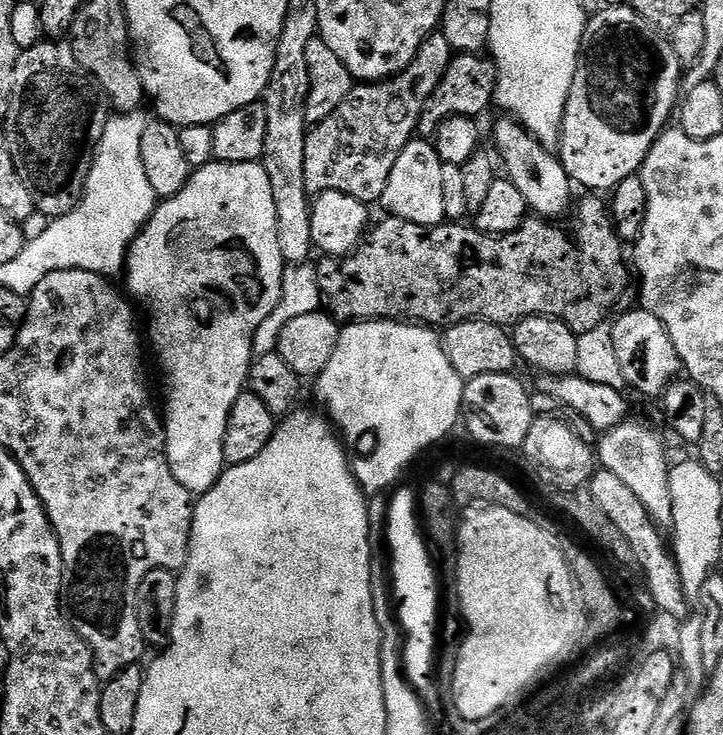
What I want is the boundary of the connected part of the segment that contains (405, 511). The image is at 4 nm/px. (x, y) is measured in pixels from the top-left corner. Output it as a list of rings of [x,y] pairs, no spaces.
[[[399,488],[391,493],[393,496],[390,496],[388,506],[386,531],[390,553],[390,588],[398,605],[398,623],[404,639],[402,667],[413,688],[428,688],[428,681],[434,678],[432,663],[436,660],[436,603],[440,596],[436,593],[436,572],[428,557],[429,545],[418,519],[417,489]]]

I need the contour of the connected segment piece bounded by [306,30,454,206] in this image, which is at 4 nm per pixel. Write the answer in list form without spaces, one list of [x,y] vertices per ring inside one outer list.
[[[437,30],[426,38],[426,42],[422,42],[422,46],[418,50],[414,62],[410,62],[410,66],[406,66],[406,70],[402,70],[396,76],[389,78],[389,80],[360,82],[353,86],[350,90],[350,94],[346,98],[346,102],[342,102],[342,106],[338,106],[338,110],[334,110],[334,114],[330,114],[330,118],[326,118],[321,124],[315,125],[315,127],[308,132],[308,137],[306,138],[306,190],[308,193],[319,194],[321,192],[329,192],[330,190],[338,190],[350,198],[358,198],[363,204],[369,206],[375,205],[375,200],[376,203],[383,201],[386,182],[390,182],[390,170],[394,170],[394,162],[398,162],[398,154],[402,154],[404,147],[417,135],[416,127],[420,121],[422,110],[426,106],[430,94],[434,94],[434,90],[438,90],[438,82],[442,82],[442,78],[450,66],[453,55],[454,53],[450,42],[446,42],[443,31]]]

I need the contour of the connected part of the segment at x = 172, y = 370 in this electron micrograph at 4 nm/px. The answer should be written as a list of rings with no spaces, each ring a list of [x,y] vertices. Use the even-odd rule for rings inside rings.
[[[213,162],[202,166],[193,171],[192,177],[186,182],[186,186],[182,186],[182,190],[178,190],[178,194],[161,199],[154,211],[152,217],[144,223],[144,229],[136,235],[136,241],[128,248],[128,259],[126,261],[126,277],[128,276],[128,288],[126,292],[129,297],[141,309],[142,307],[148,311],[148,316],[152,319],[152,344],[150,340],[150,348],[156,351],[156,356],[160,359],[160,368],[164,371],[164,408],[162,404],[162,419],[164,421],[164,438],[168,442],[168,461],[174,470],[174,478],[178,478],[178,482],[182,482],[182,486],[186,486],[186,490],[193,494],[203,494],[209,492],[211,488],[218,482],[218,478],[223,474],[226,467],[224,463],[224,439],[226,438],[226,422],[230,418],[230,410],[234,406],[234,402],[238,402],[238,394],[245,391],[248,382],[248,370],[252,367],[252,343],[254,342],[254,334],[258,330],[258,326],[262,326],[262,322],[266,322],[266,318],[270,318],[270,314],[274,310],[274,306],[278,306],[278,302],[282,298],[282,278],[284,277],[284,269],[286,265],[282,258],[282,249],[278,247],[278,214],[274,210],[274,193],[270,191],[270,178],[266,178],[266,170],[263,163],[254,164],[221,164]]]

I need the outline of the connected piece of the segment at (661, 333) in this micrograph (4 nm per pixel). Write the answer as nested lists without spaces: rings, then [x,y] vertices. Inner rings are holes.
[[[643,310],[635,311],[621,311],[615,317],[612,324],[614,353],[617,354],[624,383],[629,389],[637,388],[644,396],[660,398],[663,397],[668,385],[681,375],[682,365],[678,358],[678,350],[674,350],[674,342],[670,342],[666,326],[662,326],[662,322],[654,318],[654,314]]]

